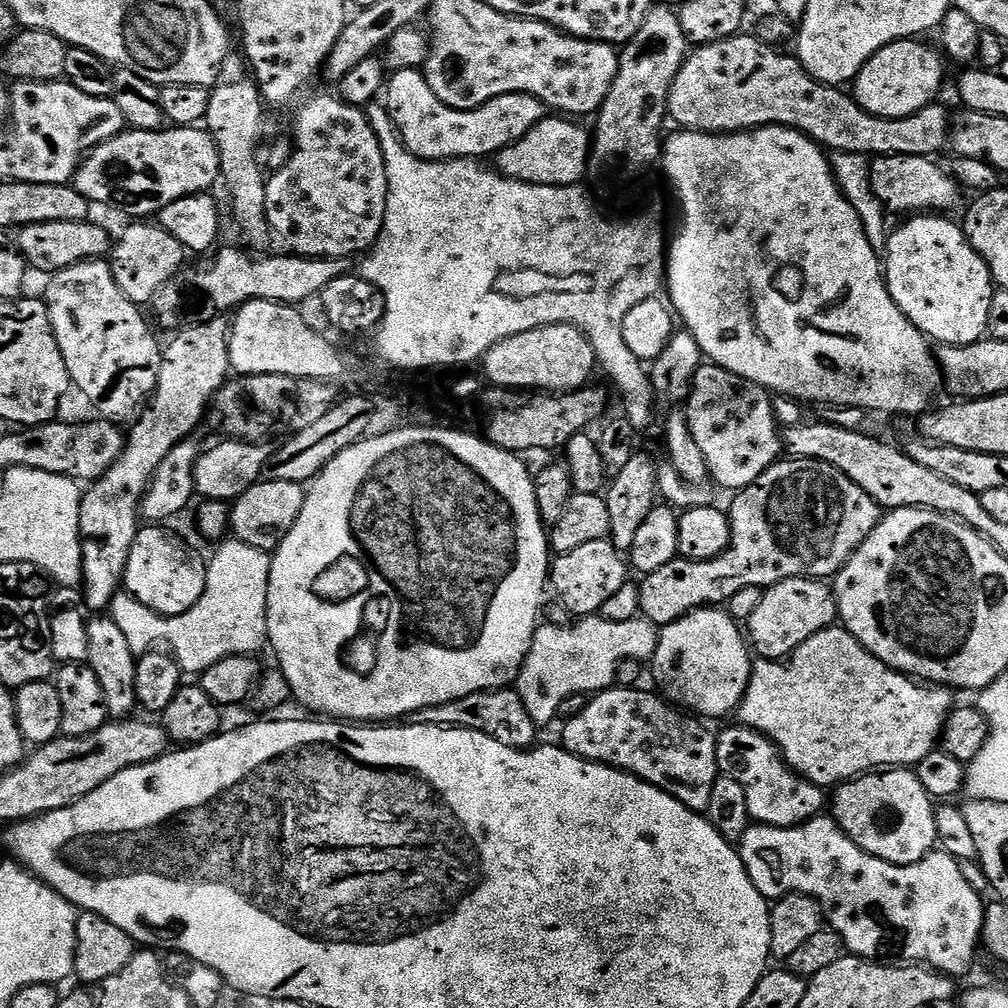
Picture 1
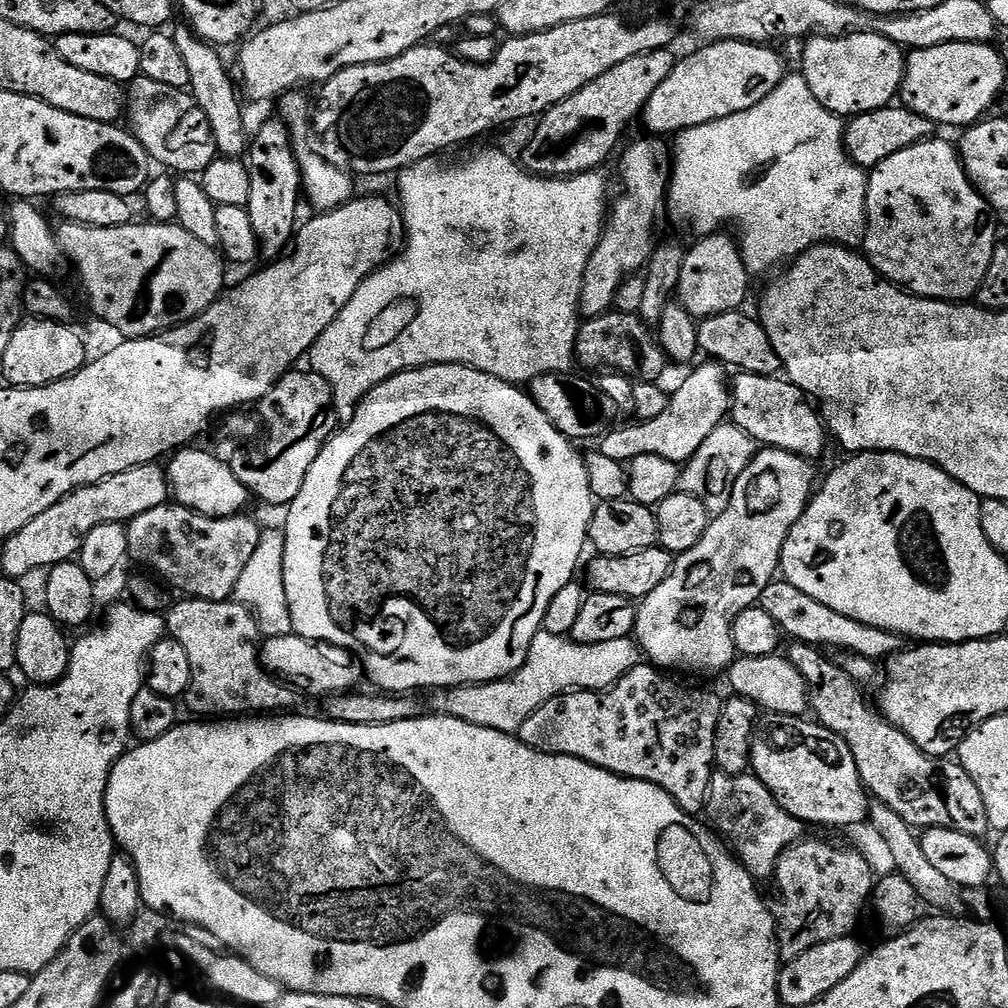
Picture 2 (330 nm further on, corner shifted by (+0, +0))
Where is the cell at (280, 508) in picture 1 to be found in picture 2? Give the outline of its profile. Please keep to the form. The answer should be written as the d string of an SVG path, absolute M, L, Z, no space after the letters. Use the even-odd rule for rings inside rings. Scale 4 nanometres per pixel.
M185 446L171 457L172 460L166 464L166 476L170 481L170 492L175 503L181 504L184 508L189 508L195 512L200 512L203 516L238 516L245 511L244 508L250 501L250 493L242 482L238 482L238 474L234 474L231 463L227 459L219 460L216 456L211 456L208 452L196 448L200 446Z

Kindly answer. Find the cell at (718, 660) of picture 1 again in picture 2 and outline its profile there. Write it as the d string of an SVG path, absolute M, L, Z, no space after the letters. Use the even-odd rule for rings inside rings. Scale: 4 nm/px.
M764 448L738 476L725 509L709 521L706 534L693 549L679 553L666 582L639 601L634 639L641 653L655 667L661 670L677 668L680 672L722 672L732 665L738 654L733 640L734 621L743 610L759 603L762 591L775 579L782 546L811 499L814 468L811 461L801 456Z

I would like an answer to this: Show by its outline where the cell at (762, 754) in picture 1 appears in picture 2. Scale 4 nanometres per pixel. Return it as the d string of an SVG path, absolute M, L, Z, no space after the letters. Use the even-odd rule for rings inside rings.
M769 715L757 727L752 740L750 768L772 791L782 810L803 820L805 825L848 828L868 820L870 796L858 774L854 754L850 754L850 746L838 734L826 730L819 722L798 716Z

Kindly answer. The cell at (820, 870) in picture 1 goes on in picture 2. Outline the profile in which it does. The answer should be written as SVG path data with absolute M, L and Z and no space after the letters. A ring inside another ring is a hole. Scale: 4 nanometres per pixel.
M717 771L708 791L706 816L709 816L711 827L730 845L741 866L757 882L771 881L775 877L780 855L806 831L804 821L782 810L772 791L754 774L727 776Z

